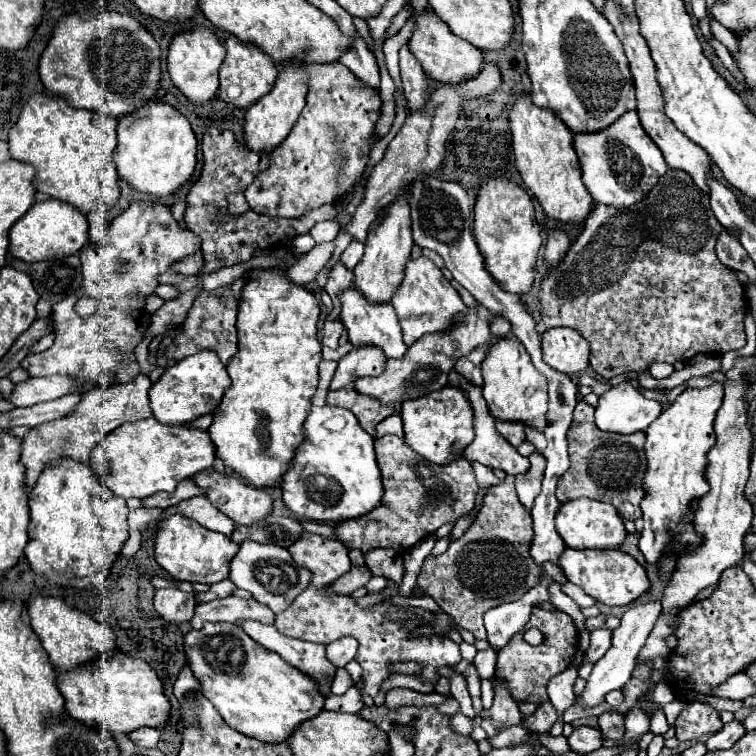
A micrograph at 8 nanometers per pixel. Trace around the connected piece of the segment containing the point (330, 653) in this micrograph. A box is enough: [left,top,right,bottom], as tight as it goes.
[327,637,357,667]

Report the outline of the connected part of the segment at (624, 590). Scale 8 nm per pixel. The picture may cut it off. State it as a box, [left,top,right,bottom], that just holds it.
[559,549,651,605]

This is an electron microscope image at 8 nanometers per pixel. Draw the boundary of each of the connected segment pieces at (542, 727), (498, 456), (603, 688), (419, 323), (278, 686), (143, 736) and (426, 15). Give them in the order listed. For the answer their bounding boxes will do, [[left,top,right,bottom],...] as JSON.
[[521,701,557,733],[449,371,529,475],[577,601,661,707],[391,257,467,347],[185,623,323,743],[129,727,161,749],[409,11,483,83]]

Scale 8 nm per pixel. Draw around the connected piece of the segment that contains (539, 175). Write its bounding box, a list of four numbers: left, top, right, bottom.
[509,95,595,223]

